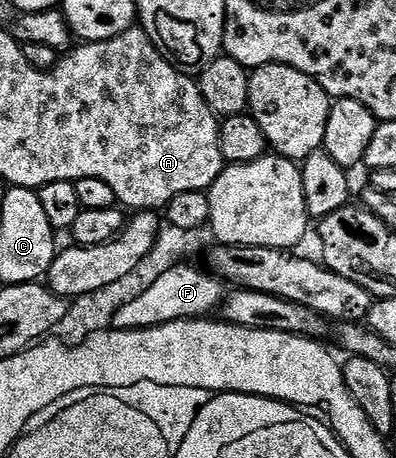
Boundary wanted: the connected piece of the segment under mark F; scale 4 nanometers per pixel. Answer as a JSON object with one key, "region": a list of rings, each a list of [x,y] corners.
{"region":[[[178,264],[169,268],[169,272],[162,273],[141,296],[125,304],[116,314],[114,329],[148,330],[154,326],[164,326],[167,322],[203,320],[214,315],[211,313],[214,310],[216,313],[222,307],[225,297],[223,279],[202,265],[201,267],[187,265],[191,264]]]}

